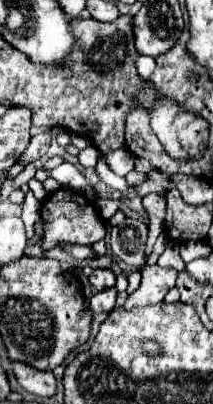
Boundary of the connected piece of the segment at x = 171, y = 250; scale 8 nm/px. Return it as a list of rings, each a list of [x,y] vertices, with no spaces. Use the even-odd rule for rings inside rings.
[[[167,244],[165,252],[159,256],[157,264],[163,268],[175,268],[177,272],[185,270],[185,262],[179,256],[179,244]]]

